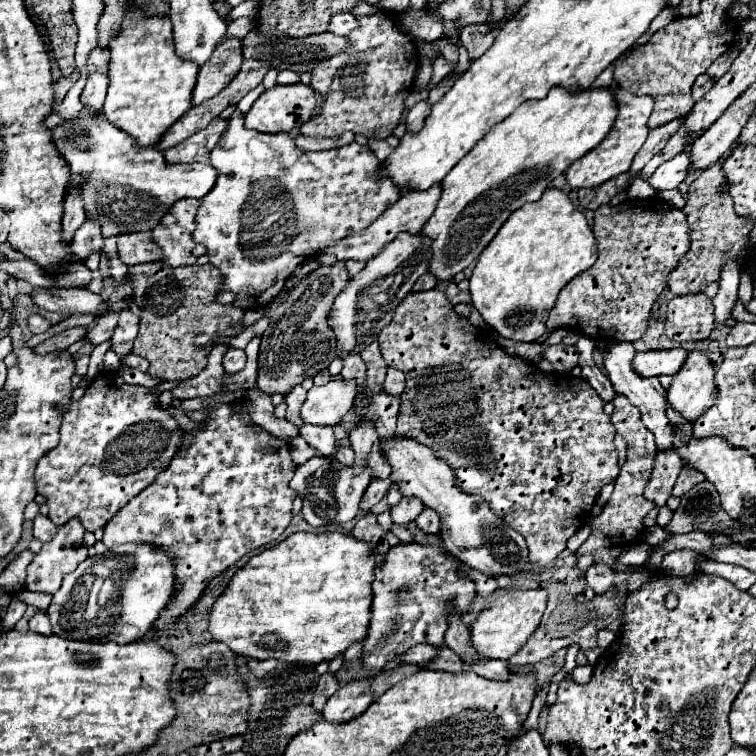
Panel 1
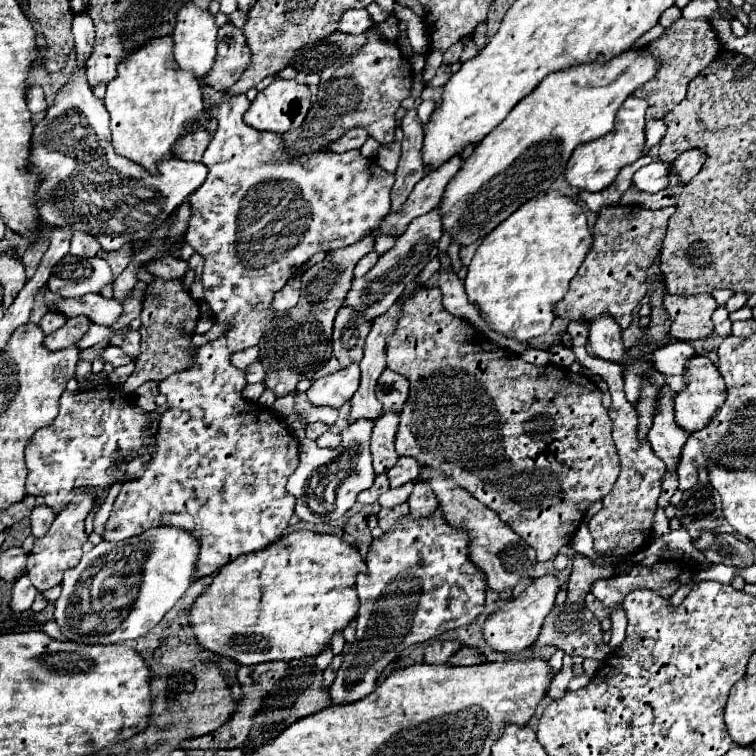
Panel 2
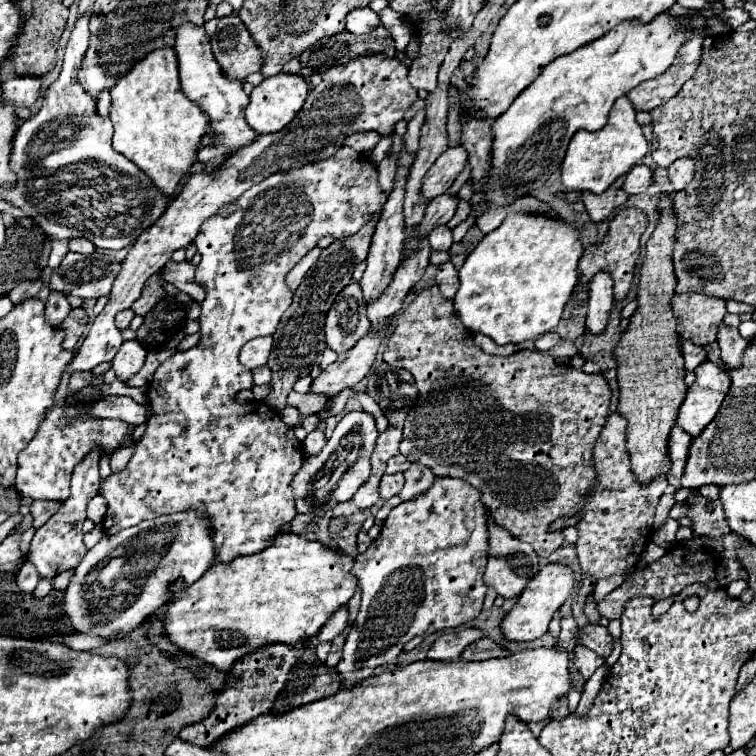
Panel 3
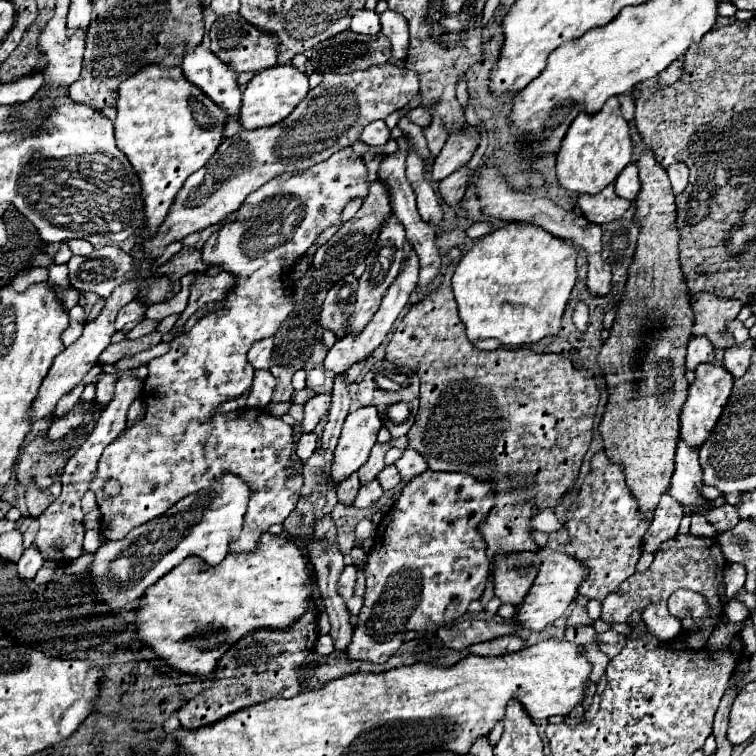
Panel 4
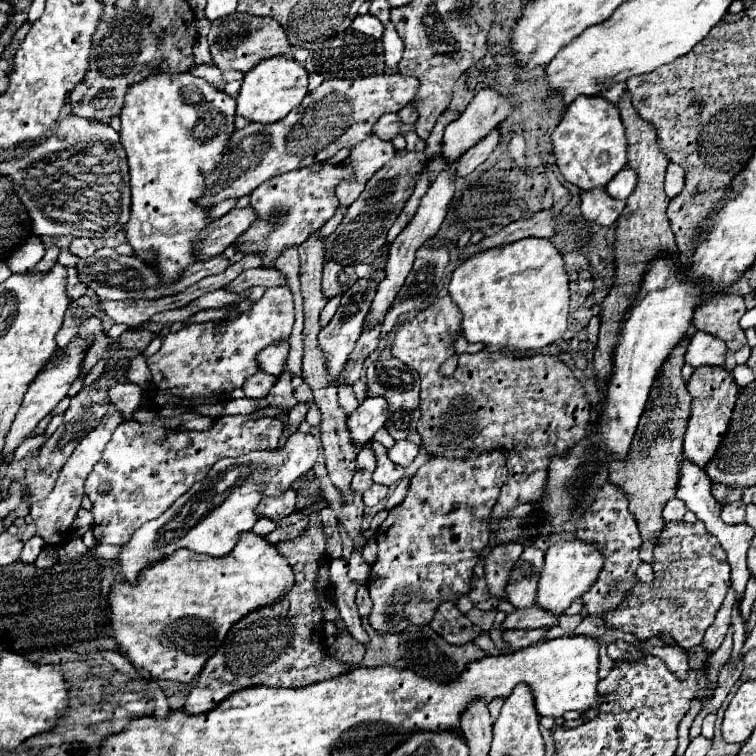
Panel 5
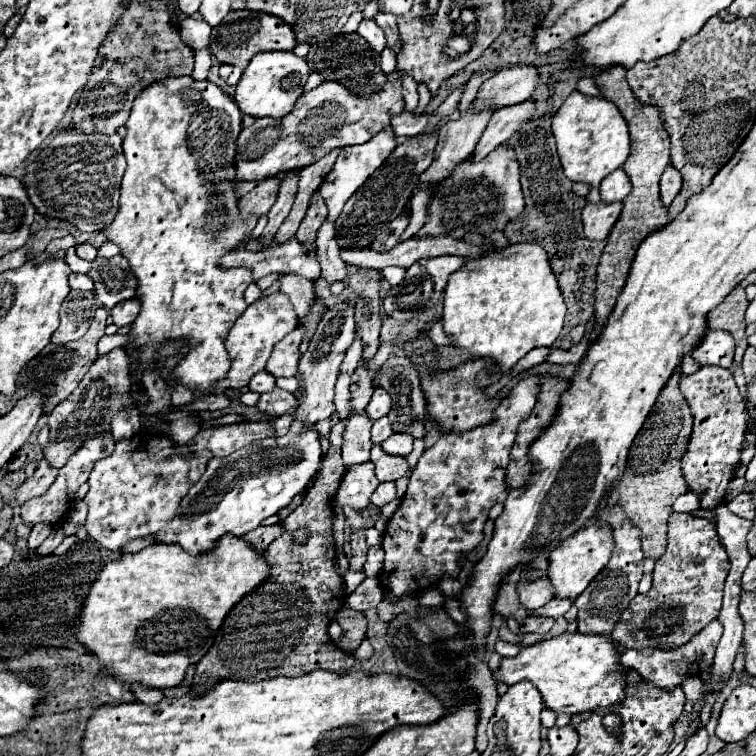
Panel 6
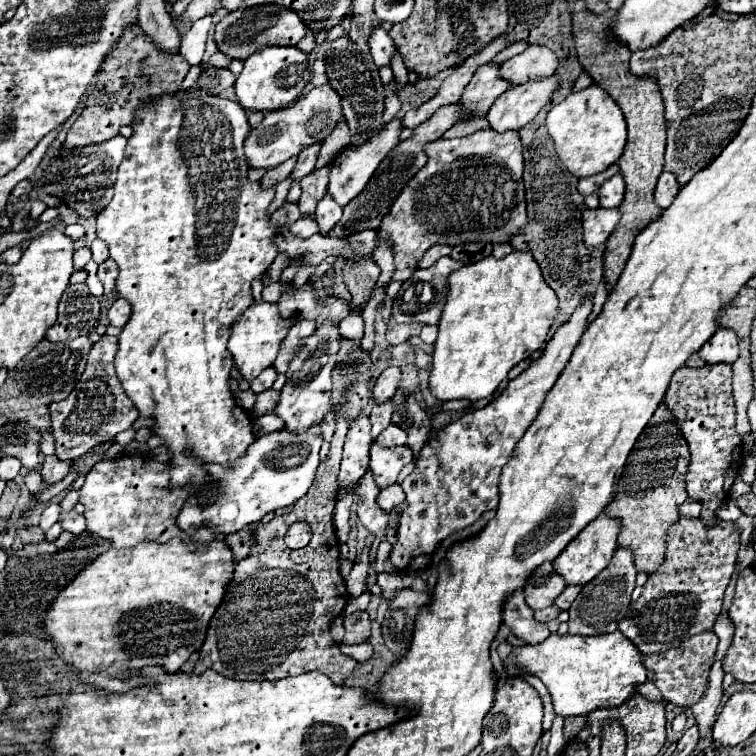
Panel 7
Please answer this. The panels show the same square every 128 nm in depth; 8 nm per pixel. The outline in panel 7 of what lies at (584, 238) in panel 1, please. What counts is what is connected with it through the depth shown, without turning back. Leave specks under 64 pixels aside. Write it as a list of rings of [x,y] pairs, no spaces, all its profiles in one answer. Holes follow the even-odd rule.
[[[512,252],[500,260],[488,256],[480,262],[466,264],[448,278],[448,300],[440,316],[440,332],[434,344],[434,360],[430,370],[430,392],[438,400],[484,400],[500,386],[508,372],[532,352],[540,350],[546,334],[556,320],[558,298],[556,292],[544,282],[540,268],[526,252]]]

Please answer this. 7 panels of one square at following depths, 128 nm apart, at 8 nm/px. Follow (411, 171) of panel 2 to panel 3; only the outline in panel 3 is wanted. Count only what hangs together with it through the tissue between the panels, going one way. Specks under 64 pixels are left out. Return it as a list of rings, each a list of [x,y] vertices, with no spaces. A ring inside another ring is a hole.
[[[402,150],[402,154],[400,154],[400,166],[402,168],[400,168],[400,180],[396,180],[396,192],[390,192],[388,202],[382,208],[376,232],[372,236],[372,246],[370,246],[370,252],[368,252],[368,258],[366,258],[366,272],[360,280],[364,300],[368,300],[368,302],[374,302],[384,294],[384,290],[390,286],[390,282],[394,278],[394,272],[396,272],[396,268],[400,264],[400,258],[402,258],[402,250],[404,250],[404,214],[402,214],[404,184],[406,184],[408,168],[410,168],[412,162],[414,162],[414,156],[410,156]]]

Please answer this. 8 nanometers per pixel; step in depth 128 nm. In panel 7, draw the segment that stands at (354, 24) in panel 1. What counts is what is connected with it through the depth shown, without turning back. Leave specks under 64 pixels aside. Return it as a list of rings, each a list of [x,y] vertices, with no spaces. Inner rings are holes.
[[[376,28],[376,30],[370,34],[368,44],[370,44],[372,58],[374,58],[376,66],[390,66],[392,56],[396,54],[396,48],[394,48],[394,42],[392,42],[392,38],[388,36],[388,32],[382,30],[382,28]]]

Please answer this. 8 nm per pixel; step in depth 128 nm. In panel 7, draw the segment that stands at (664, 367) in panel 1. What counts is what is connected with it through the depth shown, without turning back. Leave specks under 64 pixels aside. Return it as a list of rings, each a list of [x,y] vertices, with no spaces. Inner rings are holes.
[[[718,328],[716,334],[698,350],[698,356],[708,364],[734,364],[738,358],[738,336],[730,328]]]

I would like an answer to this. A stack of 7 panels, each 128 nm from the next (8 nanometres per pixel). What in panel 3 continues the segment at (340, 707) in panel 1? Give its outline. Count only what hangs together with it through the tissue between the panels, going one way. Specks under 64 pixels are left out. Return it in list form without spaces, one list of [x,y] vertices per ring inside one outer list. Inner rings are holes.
[[[440,476],[434,484],[414,500],[402,502],[390,510],[380,536],[370,544],[370,548],[356,556],[354,576],[362,590],[362,604],[346,638],[342,660],[336,670],[344,678],[344,686],[352,688],[360,680],[372,676],[374,668],[394,662],[402,652],[404,644],[414,636],[430,636],[434,630],[456,628],[482,610],[482,602],[488,586],[482,580],[488,558],[488,510],[482,496],[462,478]]]

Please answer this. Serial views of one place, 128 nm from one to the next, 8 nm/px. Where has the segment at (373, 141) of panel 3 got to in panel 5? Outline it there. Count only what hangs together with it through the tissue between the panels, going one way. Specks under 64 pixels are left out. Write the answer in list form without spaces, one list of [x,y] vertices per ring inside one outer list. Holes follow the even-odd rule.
[[[384,114],[378,122],[376,128],[372,130],[376,136],[380,136],[382,140],[392,140],[394,136],[398,136],[402,130],[402,120],[398,114]]]

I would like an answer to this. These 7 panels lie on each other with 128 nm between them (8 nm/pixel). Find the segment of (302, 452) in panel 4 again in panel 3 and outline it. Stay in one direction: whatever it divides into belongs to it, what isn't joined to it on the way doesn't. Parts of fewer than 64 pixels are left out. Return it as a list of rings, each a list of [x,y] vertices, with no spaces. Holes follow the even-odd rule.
[[[316,428],[314,432],[310,432],[310,434],[306,436],[306,440],[302,442],[302,448],[304,448],[306,456],[316,456],[316,454],[324,448],[324,444],[326,444],[324,434],[322,434],[322,430]]]

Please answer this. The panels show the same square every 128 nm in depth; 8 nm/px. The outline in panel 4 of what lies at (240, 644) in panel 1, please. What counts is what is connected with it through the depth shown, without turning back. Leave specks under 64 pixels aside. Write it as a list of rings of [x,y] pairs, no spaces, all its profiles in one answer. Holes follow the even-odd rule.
[[[262,534],[252,552],[228,554],[214,568],[206,568],[204,560],[200,560],[198,556],[184,558],[182,564],[178,564],[156,584],[152,584],[138,600],[138,606],[134,608],[136,636],[158,656],[158,660],[168,664],[170,668],[190,676],[208,678],[216,668],[216,660],[220,660],[220,656],[236,640],[240,640],[240,636],[256,628],[286,628],[292,620],[296,620],[296,616],[306,612],[308,600],[310,568],[304,554],[288,538]],[[347,565],[344,568],[344,572],[340,574],[340,580],[338,580],[338,594],[342,598],[352,598],[354,596],[354,586],[356,586],[356,566]]]

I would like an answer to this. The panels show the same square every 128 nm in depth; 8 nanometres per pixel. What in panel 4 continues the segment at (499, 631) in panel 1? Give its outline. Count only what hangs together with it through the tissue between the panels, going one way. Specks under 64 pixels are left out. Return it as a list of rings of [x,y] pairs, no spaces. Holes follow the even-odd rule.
[[[552,552],[542,562],[540,572],[534,580],[534,586],[530,588],[528,596],[524,598],[524,602],[520,604],[520,608],[516,612],[518,622],[524,624],[526,628],[532,628],[532,630],[544,630],[546,626],[550,626],[556,618],[560,618],[566,612],[566,608],[570,606],[570,602],[578,594],[578,586],[584,582],[588,572],[590,572],[590,568],[586,568],[586,564],[580,562],[578,558],[562,554],[562,552]]]

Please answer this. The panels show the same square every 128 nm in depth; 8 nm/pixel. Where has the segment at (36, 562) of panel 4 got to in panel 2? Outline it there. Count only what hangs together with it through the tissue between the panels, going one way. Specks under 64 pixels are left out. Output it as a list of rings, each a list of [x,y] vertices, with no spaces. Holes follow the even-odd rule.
[[[26,574],[20,576],[20,578],[14,582],[14,590],[12,590],[12,602],[10,602],[12,610],[16,610],[16,612],[28,610],[28,608],[32,606],[34,598],[36,598],[36,588],[32,586],[30,578],[28,578]]]

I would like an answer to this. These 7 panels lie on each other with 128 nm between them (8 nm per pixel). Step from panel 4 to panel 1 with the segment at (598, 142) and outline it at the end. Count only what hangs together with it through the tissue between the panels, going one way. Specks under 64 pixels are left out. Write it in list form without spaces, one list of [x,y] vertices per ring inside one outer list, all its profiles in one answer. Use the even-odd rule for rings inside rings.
[[[616,90],[616,102],[618,102],[618,116],[616,122],[610,130],[610,134],[588,154],[584,154],[582,158],[578,158],[568,170],[566,170],[566,180],[572,188],[594,188],[600,186],[604,182],[608,182],[610,178],[630,170],[634,156],[638,154],[638,150],[642,148],[642,144],[646,142],[648,136],[648,116],[654,108],[654,100],[650,96],[636,96],[628,90]]]

